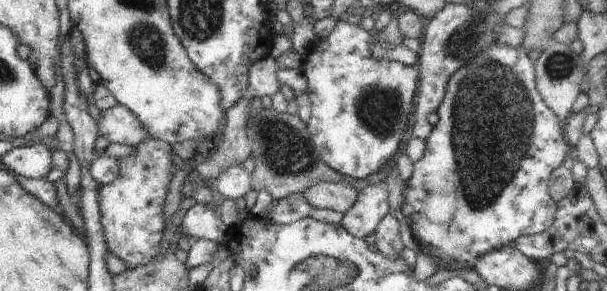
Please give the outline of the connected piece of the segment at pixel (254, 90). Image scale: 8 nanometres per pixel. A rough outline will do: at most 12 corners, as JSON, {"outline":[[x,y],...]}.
{"outline":[[276,59],[252,64],[242,98],[267,100],[279,91]]}

